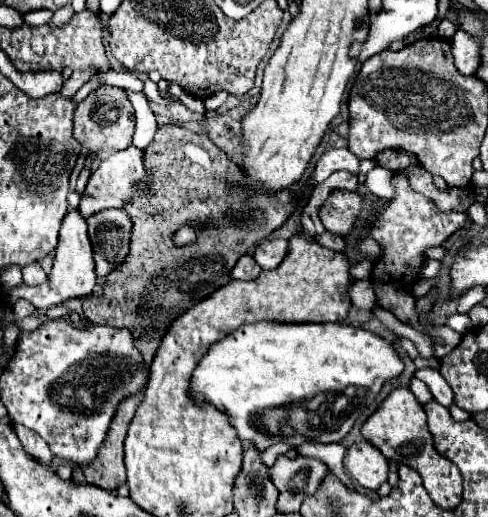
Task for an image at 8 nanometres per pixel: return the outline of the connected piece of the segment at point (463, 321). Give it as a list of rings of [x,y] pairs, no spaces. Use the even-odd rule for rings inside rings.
[[[454,314],[454,316],[450,316],[450,318],[446,320],[446,324],[448,324],[450,328],[454,328],[454,330],[460,330],[462,334],[472,328],[468,314]]]

